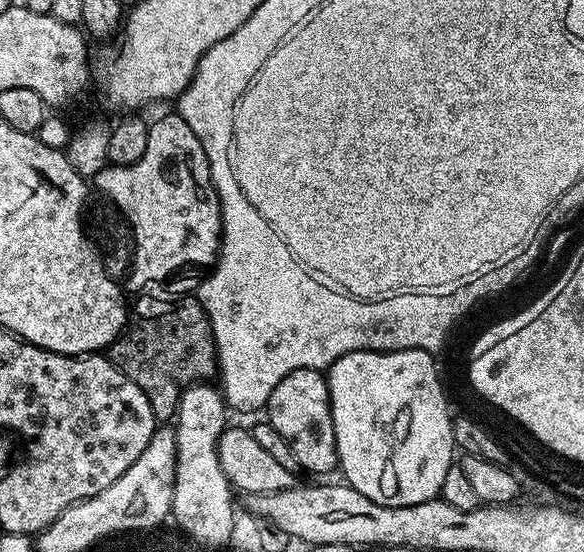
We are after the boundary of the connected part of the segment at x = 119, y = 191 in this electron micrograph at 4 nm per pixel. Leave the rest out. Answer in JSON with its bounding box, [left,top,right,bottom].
[93,113,223,293]

